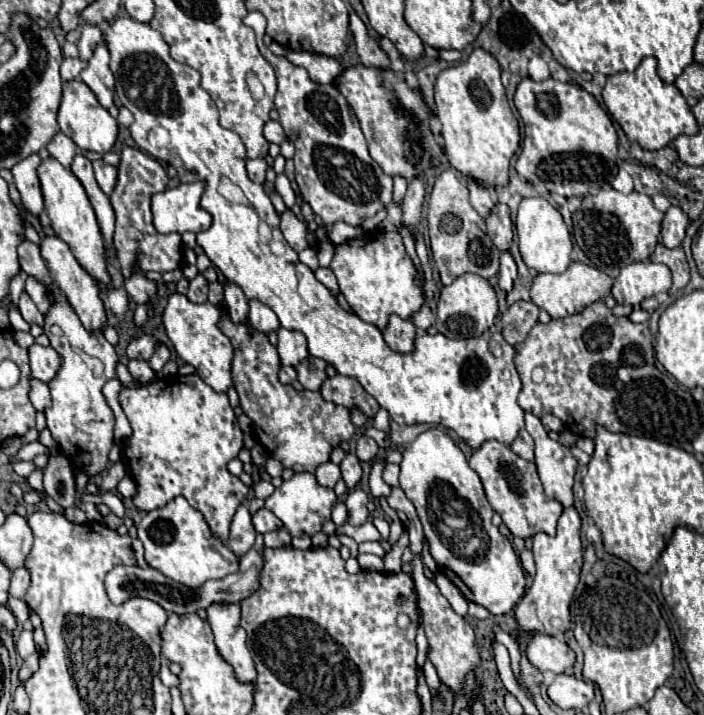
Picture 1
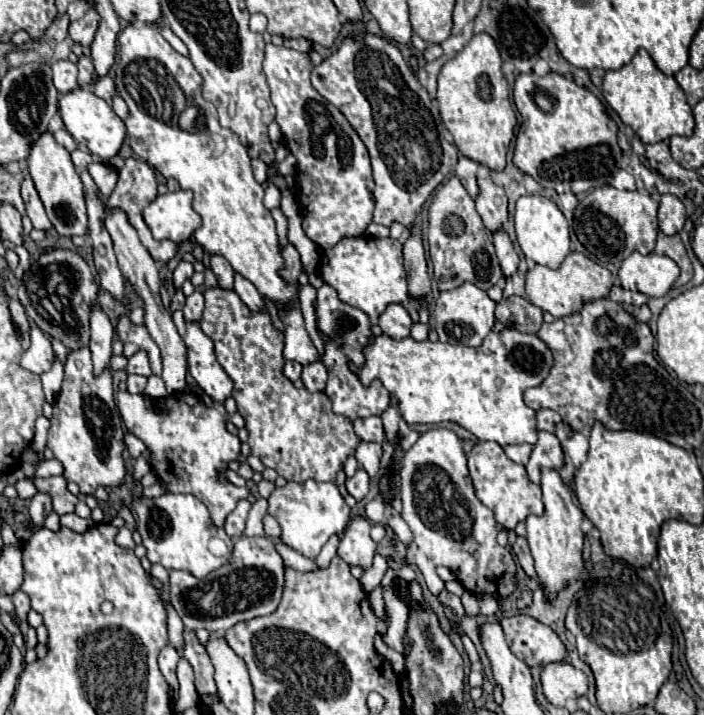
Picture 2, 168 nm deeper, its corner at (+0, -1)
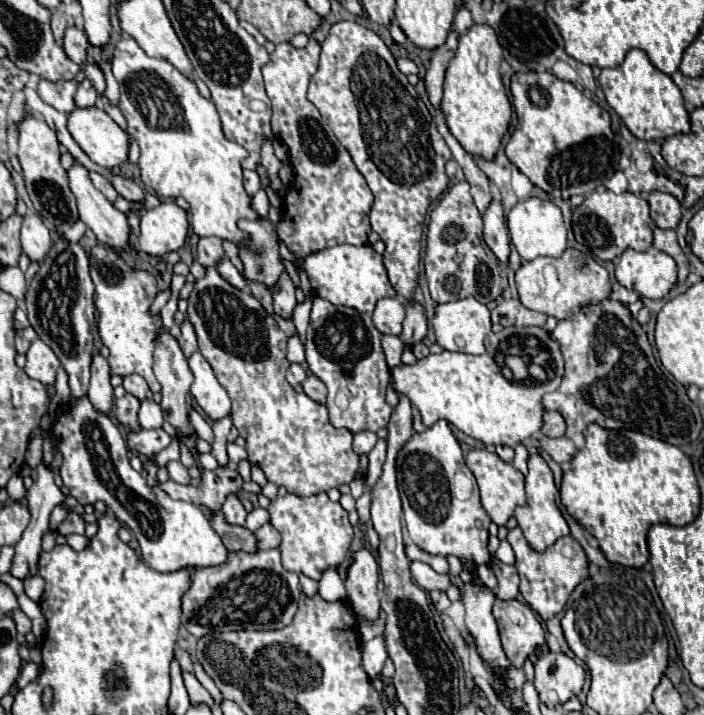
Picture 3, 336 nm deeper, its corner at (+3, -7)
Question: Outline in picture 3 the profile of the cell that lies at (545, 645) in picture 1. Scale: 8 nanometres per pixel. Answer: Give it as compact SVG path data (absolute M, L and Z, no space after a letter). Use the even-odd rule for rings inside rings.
M496 599L494 619L500 627L500 641L506 659L522 669L526 657L530 657L544 643L544 629L534 611L518 599Z

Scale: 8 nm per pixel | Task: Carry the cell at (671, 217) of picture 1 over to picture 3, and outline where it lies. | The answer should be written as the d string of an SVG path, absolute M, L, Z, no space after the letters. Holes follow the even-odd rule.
M652 191L648 197L648 203L650 203L650 217L658 227L676 229L676 225L680 221L682 205L678 203L678 199L674 199L674 195L662 193L662 191Z

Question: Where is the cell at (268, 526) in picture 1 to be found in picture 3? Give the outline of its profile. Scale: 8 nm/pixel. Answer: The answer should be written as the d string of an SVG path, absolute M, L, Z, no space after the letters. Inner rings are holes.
M270 523L262 525L256 531L256 535L258 535L258 547L262 549L276 549L280 545L280 533Z

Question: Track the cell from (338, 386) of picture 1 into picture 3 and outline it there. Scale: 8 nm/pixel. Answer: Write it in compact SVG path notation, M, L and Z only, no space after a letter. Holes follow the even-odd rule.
M312 299L312 315L308 325L306 361L310 371L328 387L328 413L334 427L344 427L352 433L378 431L386 427L392 407L386 403L386 387L390 369L382 351L382 333L372 325L368 313L352 307L332 305L326 299Z

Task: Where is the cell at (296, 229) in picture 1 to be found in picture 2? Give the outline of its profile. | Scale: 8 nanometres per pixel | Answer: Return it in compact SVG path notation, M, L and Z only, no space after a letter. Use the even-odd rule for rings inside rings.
M287 243L283 247L283 257L285 257L285 269L281 271L281 275L289 281L297 281L297 277L301 273L301 257L293 243Z

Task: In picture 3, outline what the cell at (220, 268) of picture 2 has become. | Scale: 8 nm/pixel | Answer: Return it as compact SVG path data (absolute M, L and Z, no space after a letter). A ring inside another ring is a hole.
M200 237L198 239L198 261L204 267L216 265L222 255L224 255L224 249L222 249L222 241L218 237Z

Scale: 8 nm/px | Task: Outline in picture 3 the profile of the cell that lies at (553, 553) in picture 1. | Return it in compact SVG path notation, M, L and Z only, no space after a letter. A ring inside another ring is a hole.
M530 447L530 459L528 459L528 475L524 477L524 485L526 485L526 505L518 505L514 511L514 517L518 521L518 527L524 531L526 541L530 543L530 547L534 547L534 551L544 551L546 547L554 545L554 541L562 535L568 535L568 523L564 521L558 505L556 505L556 495L558 489L554 485L552 479L552 471L548 467L548 463L544 461L544 457Z

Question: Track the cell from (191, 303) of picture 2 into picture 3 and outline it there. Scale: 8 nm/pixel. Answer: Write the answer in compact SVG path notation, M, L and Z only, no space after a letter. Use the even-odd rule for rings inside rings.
M188 319L182 323L182 327L180 327L180 329L182 329L182 335L180 335L180 339L178 339L178 345L180 345L182 353L184 353L186 357L190 357L190 355L198 349L194 329L192 329L192 325L190 325L190 321L188 321Z

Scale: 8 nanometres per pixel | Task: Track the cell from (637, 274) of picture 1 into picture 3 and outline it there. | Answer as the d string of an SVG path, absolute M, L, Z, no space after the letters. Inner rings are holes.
M626 249L620 257L620 261L616 259L616 279L620 281L620 285L624 285L626 289L636 289L640 293L640 297L648 297L648 299L662 299L672 285L676 283L676 261L658 249L648 249L648 251L634 251L634 249Z

